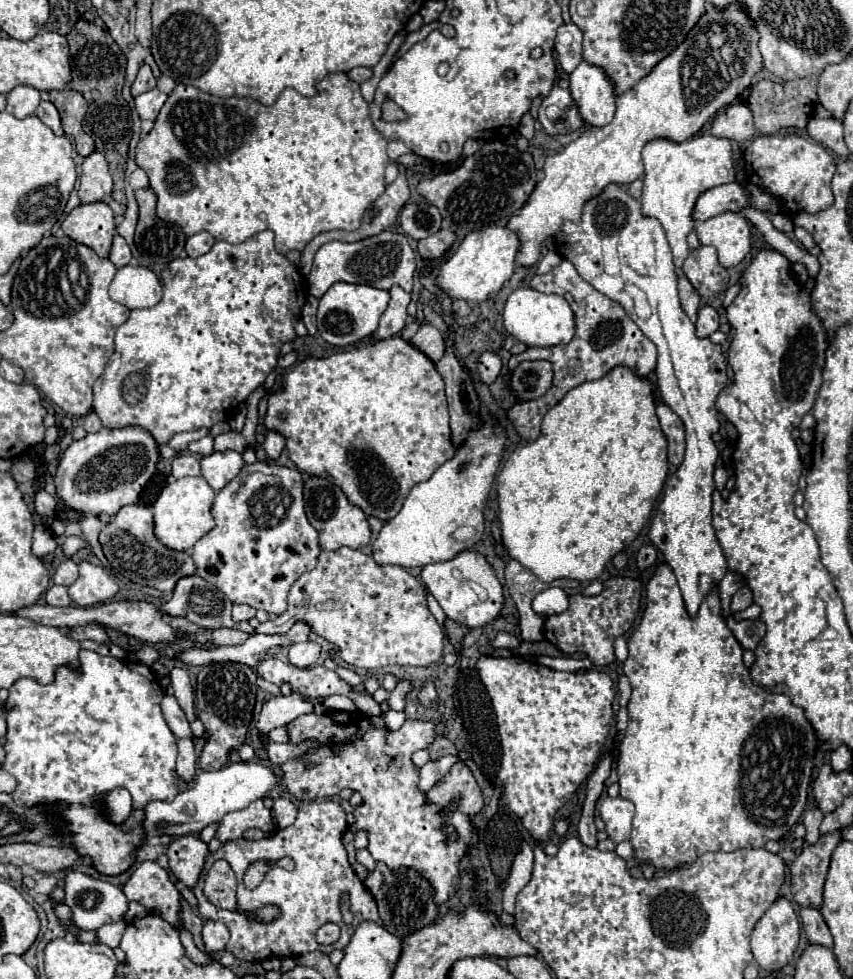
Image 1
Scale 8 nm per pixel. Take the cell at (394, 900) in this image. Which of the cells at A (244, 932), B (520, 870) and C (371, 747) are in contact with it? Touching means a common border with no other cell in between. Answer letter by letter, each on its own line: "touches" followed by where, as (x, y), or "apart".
A: touches (373, 899)
B: apart
C: touches (417, 871)

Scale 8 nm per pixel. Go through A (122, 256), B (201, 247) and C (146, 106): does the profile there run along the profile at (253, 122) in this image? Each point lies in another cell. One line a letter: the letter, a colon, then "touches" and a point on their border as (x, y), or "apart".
A: apart
B: touches (203, 231)
C: touches (161, 108)

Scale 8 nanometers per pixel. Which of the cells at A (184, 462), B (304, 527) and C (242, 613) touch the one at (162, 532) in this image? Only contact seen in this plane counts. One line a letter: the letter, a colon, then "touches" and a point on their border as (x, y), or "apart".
A: touches (190, 475)
B: touches (213, 519)
C: apart

